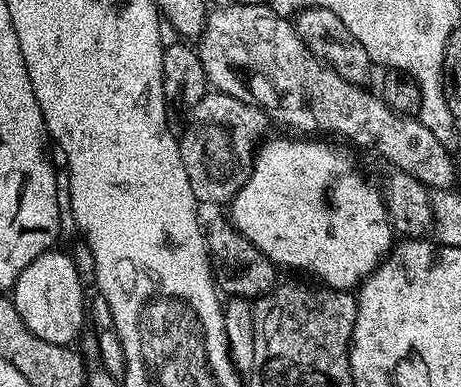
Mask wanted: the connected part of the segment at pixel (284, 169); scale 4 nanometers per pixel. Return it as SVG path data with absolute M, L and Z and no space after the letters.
M313 137L293 138L297 139L266 138L256 148L249 179L228 204L228 218L237 231L278 268L298 267L314 275L309 277L324 286L352 292L395 246L395 232L389 222L389 211L385 208L385 196L361 176L360 169L347 152L316 143Z

